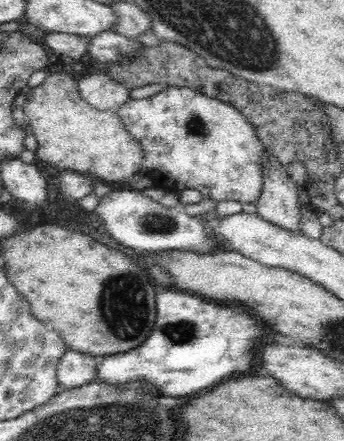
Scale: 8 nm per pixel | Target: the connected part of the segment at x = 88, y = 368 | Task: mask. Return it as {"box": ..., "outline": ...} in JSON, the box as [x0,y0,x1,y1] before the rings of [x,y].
{"box":[56,349,98,390],"outline":[[[66,349],[59,365],[56,366],[56,378],[61,390],[70,390],[92,382],[95,378],[98,359],[77,351]]]}

